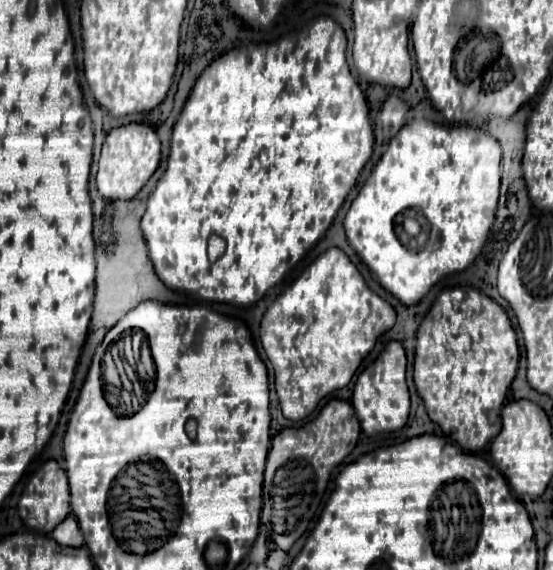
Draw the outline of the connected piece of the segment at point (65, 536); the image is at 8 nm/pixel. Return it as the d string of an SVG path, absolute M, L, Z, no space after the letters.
M72 515L66 517L66 521L58 523L52 531L52 537L60 543L60 545L70 545L70 547L80 547L84 543L82 539L82 531L78 529L78 523Z

